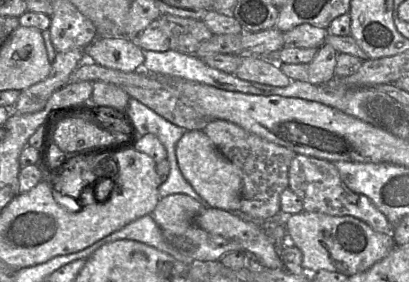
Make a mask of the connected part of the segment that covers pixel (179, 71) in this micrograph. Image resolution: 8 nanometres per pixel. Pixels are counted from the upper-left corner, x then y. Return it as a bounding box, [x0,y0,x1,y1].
[141,49,278,95]

